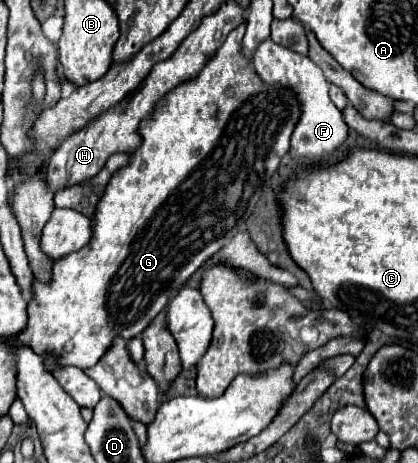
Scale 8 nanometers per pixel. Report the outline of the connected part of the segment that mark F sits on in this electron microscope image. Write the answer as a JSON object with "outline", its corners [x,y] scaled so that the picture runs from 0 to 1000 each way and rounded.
{"outline":[[[639,84],[639,93],[629,93],[620,110],[610,110],[605,145],[629,179],[667,179],[672,188],[701,197],[706,210],[715,214],[720,248],[701,279],[696,317],[691,317],[691,335],[701,343],[734,343],[744,356],[758,356],[773,352],[782,339],[792,339],[830,305],[835,274],[821,261],[816,240],[787,214],[787,179],[773,153],[739,123],[667,102],[663,93]]]}

